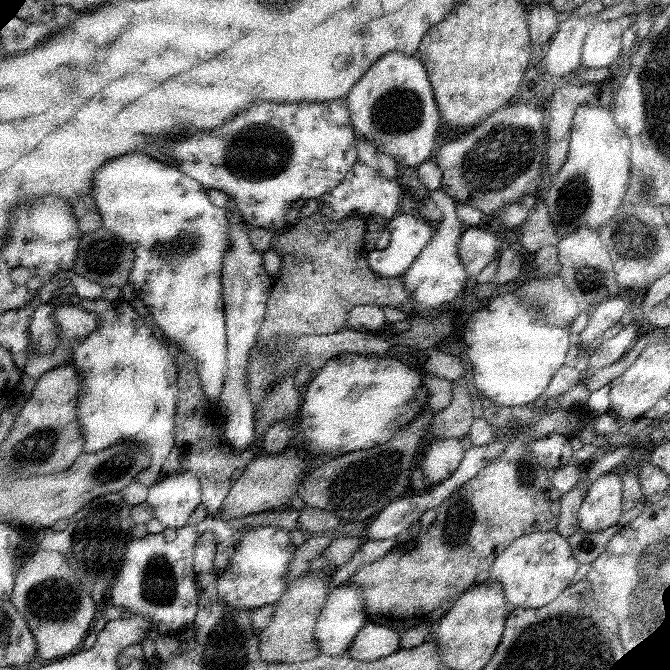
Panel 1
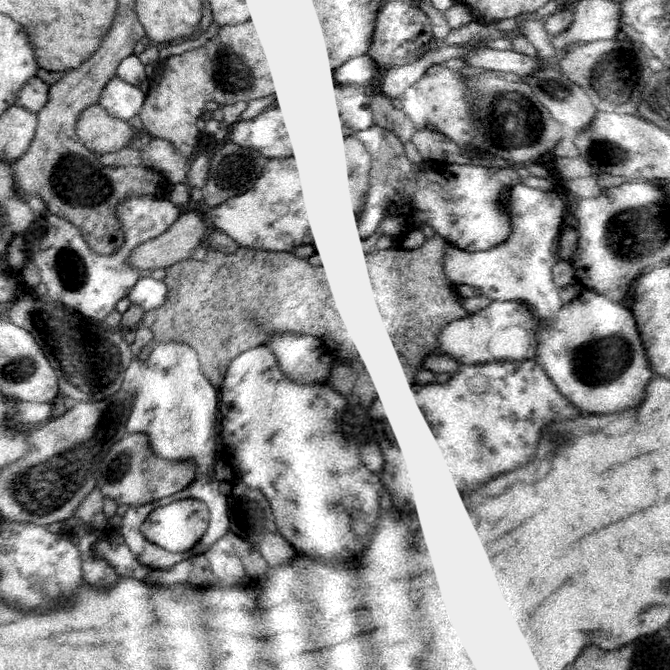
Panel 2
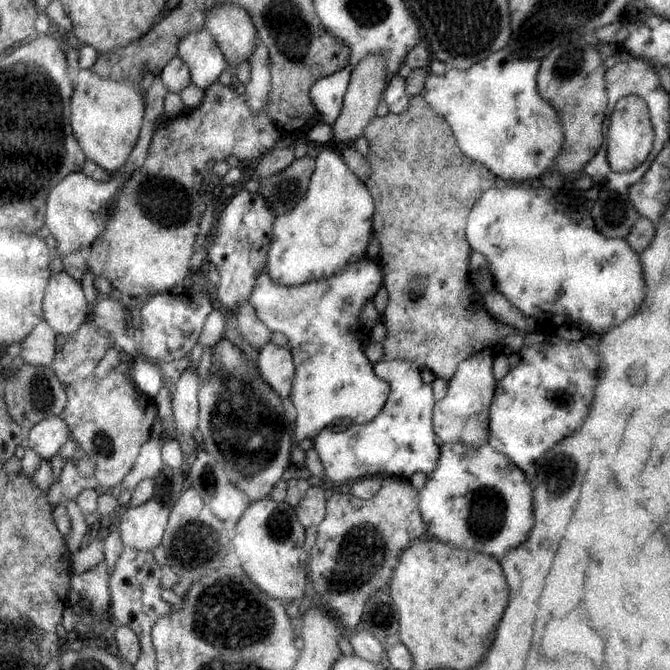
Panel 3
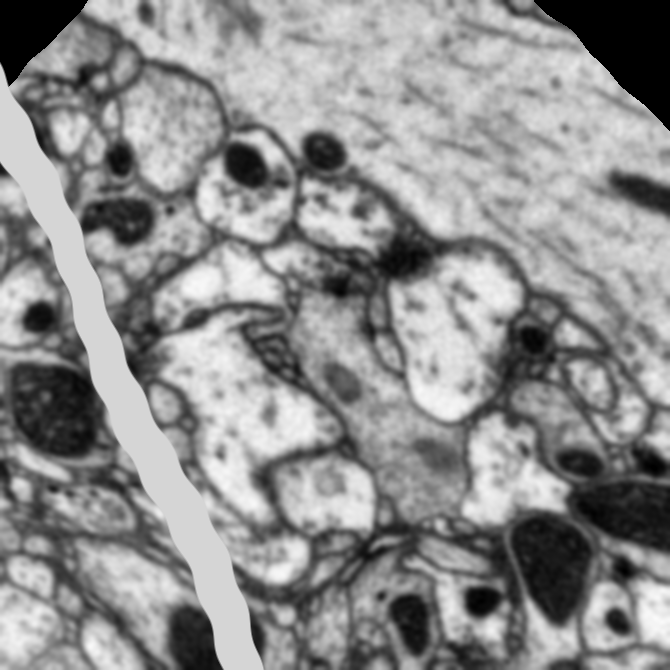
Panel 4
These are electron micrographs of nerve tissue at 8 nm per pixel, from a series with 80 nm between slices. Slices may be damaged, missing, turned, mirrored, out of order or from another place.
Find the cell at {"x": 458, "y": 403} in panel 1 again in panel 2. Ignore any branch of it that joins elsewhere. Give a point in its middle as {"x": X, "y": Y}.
{"x": 384, "y": 114}

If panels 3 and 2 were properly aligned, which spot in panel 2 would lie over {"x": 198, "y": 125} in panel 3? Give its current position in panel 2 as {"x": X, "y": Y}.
{"x": 167, "y": 95}

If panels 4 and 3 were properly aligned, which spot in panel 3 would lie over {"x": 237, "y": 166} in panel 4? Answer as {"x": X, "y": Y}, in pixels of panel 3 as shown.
{"x": 478, "y": 516}

